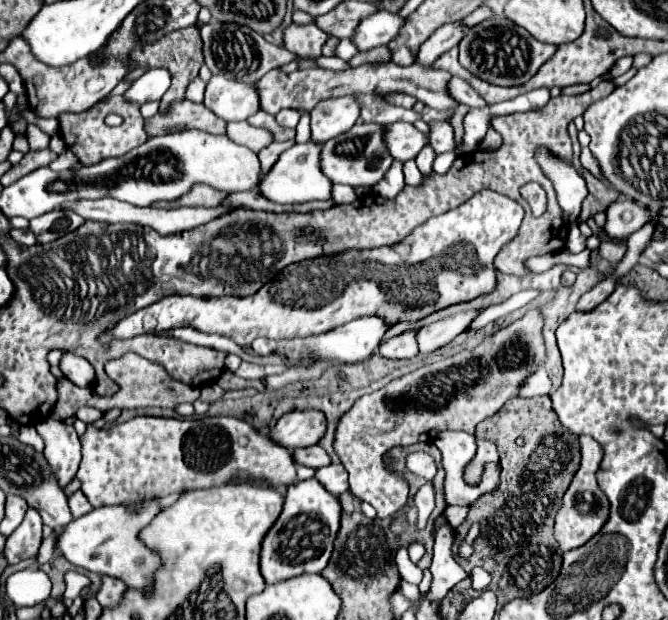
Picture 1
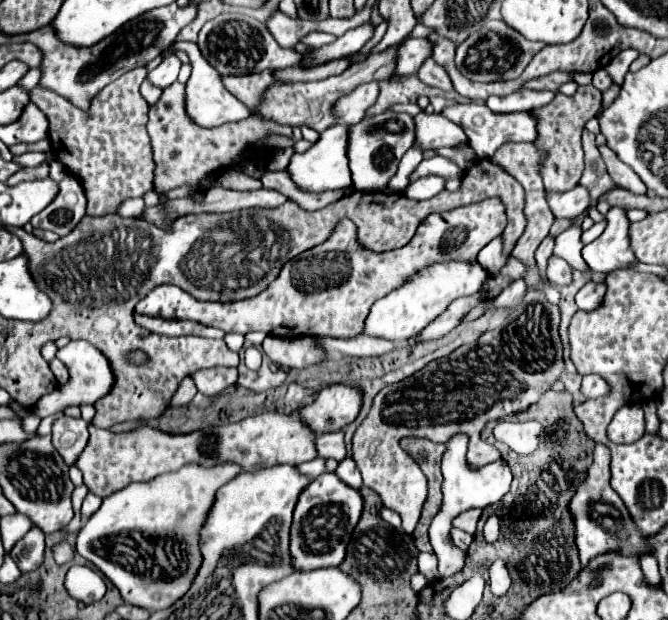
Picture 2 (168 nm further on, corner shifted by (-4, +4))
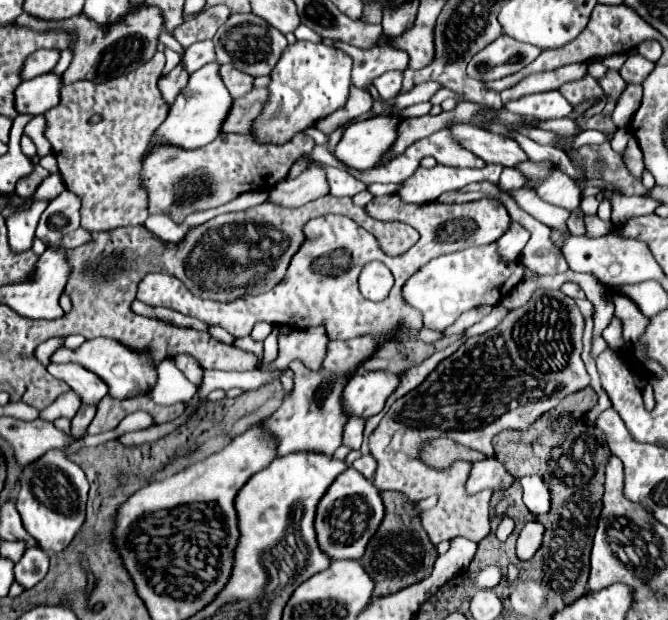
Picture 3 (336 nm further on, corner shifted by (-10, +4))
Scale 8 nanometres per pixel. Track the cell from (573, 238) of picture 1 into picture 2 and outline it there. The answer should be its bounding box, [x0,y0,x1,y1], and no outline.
[582,220,606,244]

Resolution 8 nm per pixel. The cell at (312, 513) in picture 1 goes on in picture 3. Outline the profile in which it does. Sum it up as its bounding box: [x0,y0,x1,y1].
[314,468,384,560]

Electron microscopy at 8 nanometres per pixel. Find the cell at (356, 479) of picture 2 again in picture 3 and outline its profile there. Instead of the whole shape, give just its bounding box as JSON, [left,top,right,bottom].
[352,454,376,480]

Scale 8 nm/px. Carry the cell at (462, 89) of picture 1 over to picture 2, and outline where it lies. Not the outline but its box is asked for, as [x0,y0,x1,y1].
[416,58,454,90]

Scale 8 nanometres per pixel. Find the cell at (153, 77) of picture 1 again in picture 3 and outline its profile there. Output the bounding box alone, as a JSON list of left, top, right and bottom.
[180,40,216,74]

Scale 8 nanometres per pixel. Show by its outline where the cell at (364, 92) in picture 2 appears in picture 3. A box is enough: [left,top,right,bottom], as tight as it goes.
[372,72,402,100]

